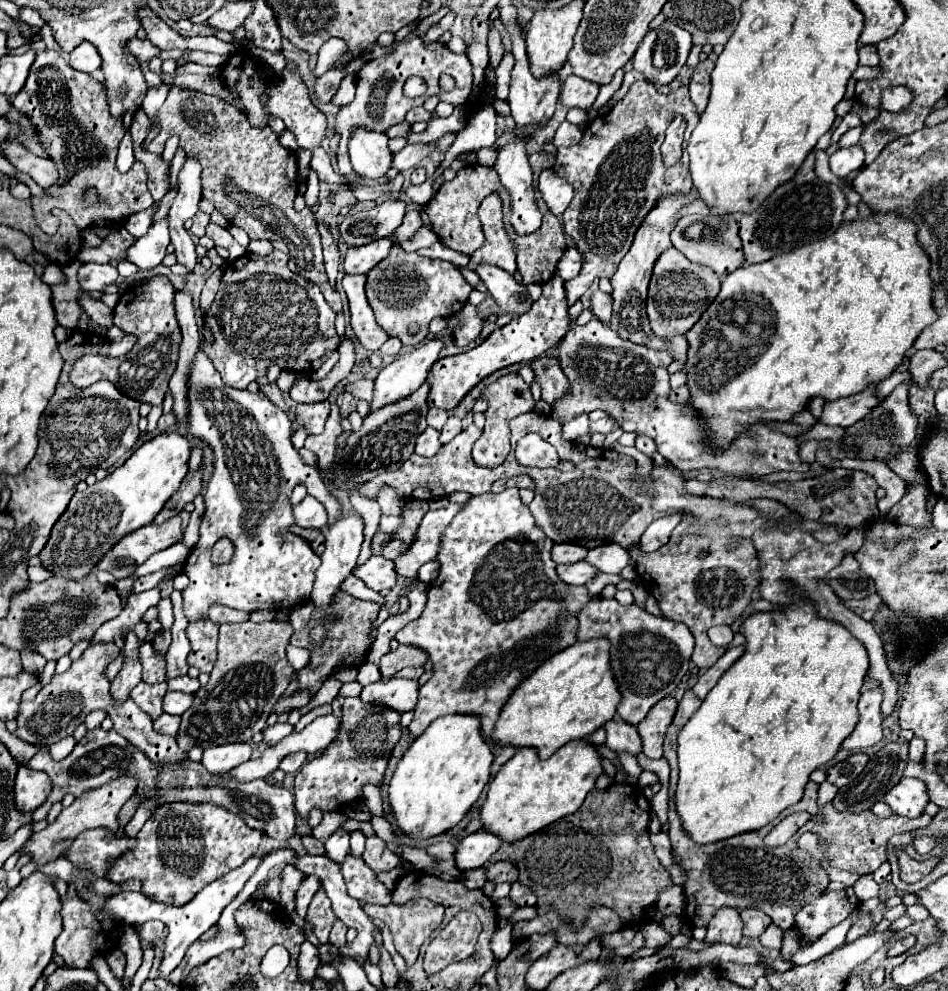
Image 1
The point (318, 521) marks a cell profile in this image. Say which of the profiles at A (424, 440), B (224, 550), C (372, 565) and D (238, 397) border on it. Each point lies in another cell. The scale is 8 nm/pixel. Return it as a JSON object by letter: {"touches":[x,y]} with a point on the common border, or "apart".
{"A":"apart","B":"apart","C":"apart","D":{"touches":[322,505]}}

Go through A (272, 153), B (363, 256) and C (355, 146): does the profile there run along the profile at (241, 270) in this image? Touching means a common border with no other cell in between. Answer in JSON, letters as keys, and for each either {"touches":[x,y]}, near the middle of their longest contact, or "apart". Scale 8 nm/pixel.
{"A":{"touches":[311,282]},"B":"apart","C":"apart"}

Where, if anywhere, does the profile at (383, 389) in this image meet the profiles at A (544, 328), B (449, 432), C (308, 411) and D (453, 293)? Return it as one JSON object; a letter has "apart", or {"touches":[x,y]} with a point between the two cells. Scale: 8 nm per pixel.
{"A":{"touches":[430,369]},"B":"apart","C":"apart","D":{"touches":[415,345]}}

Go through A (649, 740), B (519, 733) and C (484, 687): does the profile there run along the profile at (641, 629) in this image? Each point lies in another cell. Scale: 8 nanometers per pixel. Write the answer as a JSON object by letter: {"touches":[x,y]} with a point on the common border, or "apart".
{"A":{"touches":[650,709]},"B":{"touches":[609,668]},"C":{"touches":[577,619]}}

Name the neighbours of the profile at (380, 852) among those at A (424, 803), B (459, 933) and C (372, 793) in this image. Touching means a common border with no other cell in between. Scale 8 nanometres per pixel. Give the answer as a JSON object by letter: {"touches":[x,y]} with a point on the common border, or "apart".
{"A":"apart","B":"apart","C":"apart"}

